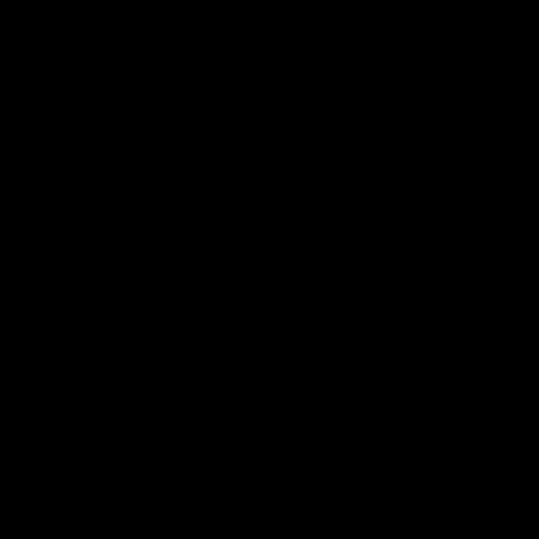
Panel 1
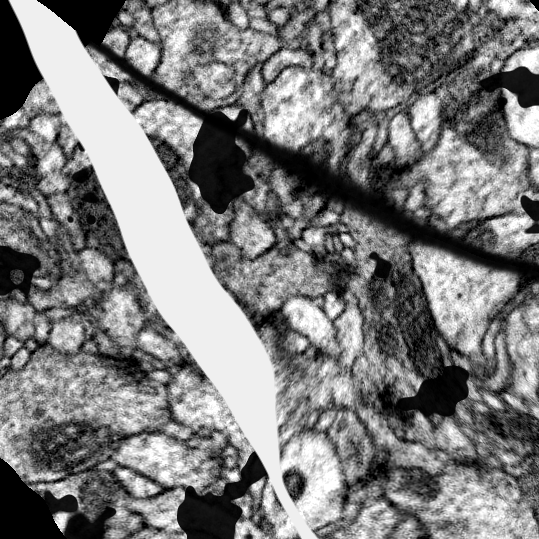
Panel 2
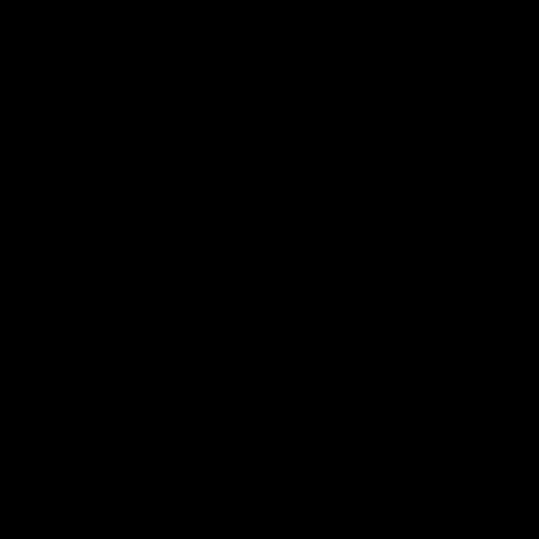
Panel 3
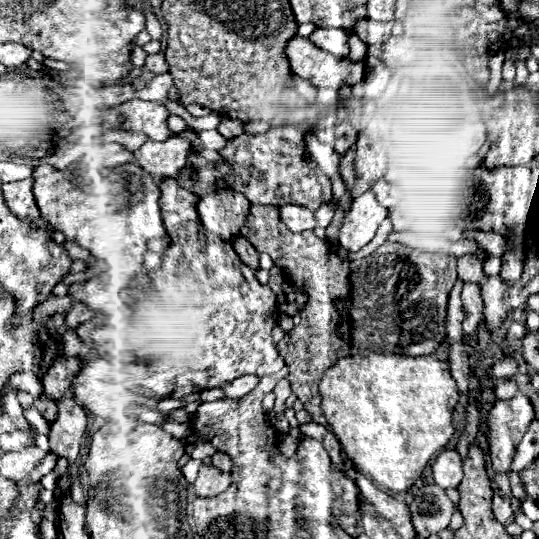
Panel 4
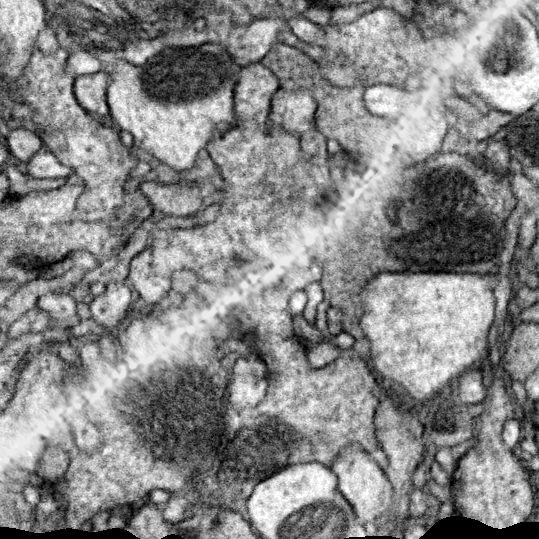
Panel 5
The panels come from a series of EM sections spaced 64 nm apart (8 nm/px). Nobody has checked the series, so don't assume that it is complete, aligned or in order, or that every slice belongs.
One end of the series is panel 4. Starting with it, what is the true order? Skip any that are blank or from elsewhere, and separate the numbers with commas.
4, 5, 2

